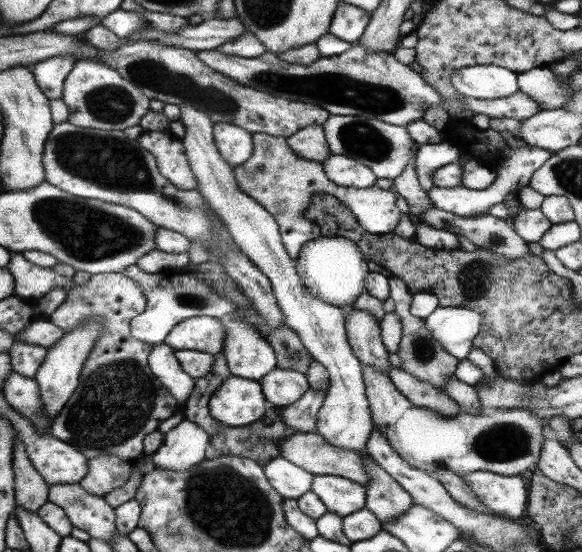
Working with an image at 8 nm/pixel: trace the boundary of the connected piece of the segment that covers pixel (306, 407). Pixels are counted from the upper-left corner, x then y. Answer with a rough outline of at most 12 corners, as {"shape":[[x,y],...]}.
{"shape":[[310,389],[280,408],[282,420],[314,432],[327,393]]}

